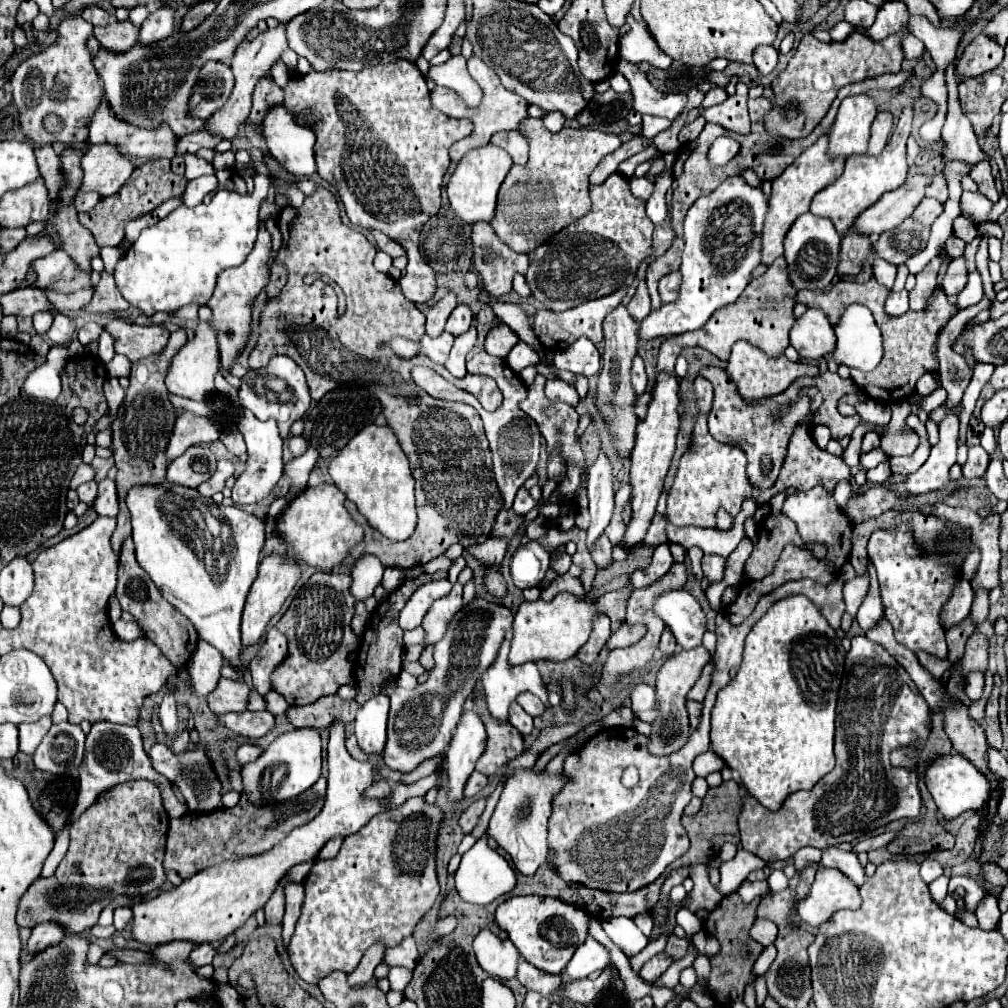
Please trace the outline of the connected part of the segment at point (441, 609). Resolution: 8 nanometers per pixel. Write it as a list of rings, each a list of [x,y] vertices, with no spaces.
[[[454,583],[448,595],[436,599],[432,607],[428,609],[428,613],[424,615],[424,621],[422,621],[422,627],[426,629],[424,645],[434,645],[434,641],[442,637],[442,633],[446,631],[446,621],[450,621],[450,613],[458,611],[454,607],[462,607],[462,585],[460,583]]]

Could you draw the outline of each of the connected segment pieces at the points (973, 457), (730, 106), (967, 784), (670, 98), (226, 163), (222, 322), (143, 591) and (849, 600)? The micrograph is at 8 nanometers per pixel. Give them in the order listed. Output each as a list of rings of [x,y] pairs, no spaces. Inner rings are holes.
[[[970,447],[968,449],[968,461],[962,465],[962,473],[966,479],[972,479],[972,477],[984,477],[986,469],[988,469],[988,461],[990,461],[990,455],[980,447]]]
[[[738,81],[736,93],[732,97],[728,97],[722,105],[704,109],[702,115],[708,123],[722,125],[724,129],[730,129],[736,133],[748,133],[750,131],[750,119],[748,119],[746,99],[748,99],[748,85]]]
[[[944,755],[944,757],[938,757],[936,761],[932,761],[932,765],[928,767],[928,773],[926,773],[926,785],[938,805],[938,811],[946,819],[954,819],[970,809],[974,809],[974,811],[982,809],[990,797],[988,777],[982,771],[978,771],[970,761],[966,761],[966,757],[960,757],[960,755]]]
[[[624,59],[618,61],[616,67],[630,83],[632,97],[634,97],[634,109],[642,115],[658,115],[666,119],[678,117],[688,103],[686,93],[660,93],[656,91],[644,73],[638,71],[634,63],[628,63]]]
[[[232,151],[216,153],[212,165],[214,165],[216,171],[220,171],[220,169],[232,169],[232,167],[236,167],[235,154]]]
[[[260,225],[258,231],[258,239],[256,245],[252,249],[252,253],[246,257],[246,261],[240,267],[232,267],[220,273],[214,295],[210,297],[210,301],[206,303],[212,309],[212,319],[210,319],[210,327],[216,331],[216,339],[218,339],[218,349],[220,349],[220,357],[224,363],[224,369],[230,367],[230,363],[236,359],[238,351],[246,345],[248,335],[250,335],[250,305],[252,299],[258,295],[258,291],[268,283],[268,253],[272,249],[270,243],[270,233],[266,231],[264,225]]]
[[[126,539],[122,543],[116,595],[122,605],[122,611],[128,611],[130,615],[134,615],[134,619],[142,627],[146,639],[150,639],[154,645],[158,645],[158,649],[172,661],[172,665],[176,669],[182,669],[190,663],[190,657],[192,657],[196,643],[198,643],[198,633],[196,633],[194,625],[188,621],[188,617],[182,617],[182,613],[178,613],[178,609],[174,609],[168,601],[164,601],[164,597],[160,595],[160,591],[156,589],[152,579],[136,563],[132,539]]]
[[[854,577],[852,581],[848,581],[844,585],[844,603],[846,603],[846,613],[854,619],[856,613],[858,613],[858,607],[868,591],[868,577]]]

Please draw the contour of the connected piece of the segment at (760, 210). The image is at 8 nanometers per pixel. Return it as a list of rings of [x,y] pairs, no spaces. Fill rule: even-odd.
[[[740,175],[728,177],[718,189],[700,197],[688,209],[684,219],[684,253],[682,253],[682,285],[678,299],[662,303],[640,321],[640,341],[654,337],[670,337],[686,331],[696,331],[706,325],[712,313],[728,303],[734,303],[752,279],[752,271],[762,261],[762,227],[768,213],[768,199],[762,189],[750,187]],[[690,227],[706,227],[686,231]]]

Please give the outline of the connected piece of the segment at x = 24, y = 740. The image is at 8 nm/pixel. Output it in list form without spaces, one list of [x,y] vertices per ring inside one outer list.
[[[50,715],[38,719],[36,723],[18,725],[18,729],[20,729],[20,751],[32,755],[34,749],[38,747],[38,743],[42,741],[42,737],[48,733],[50,725],[52,725],[52,717]]]

